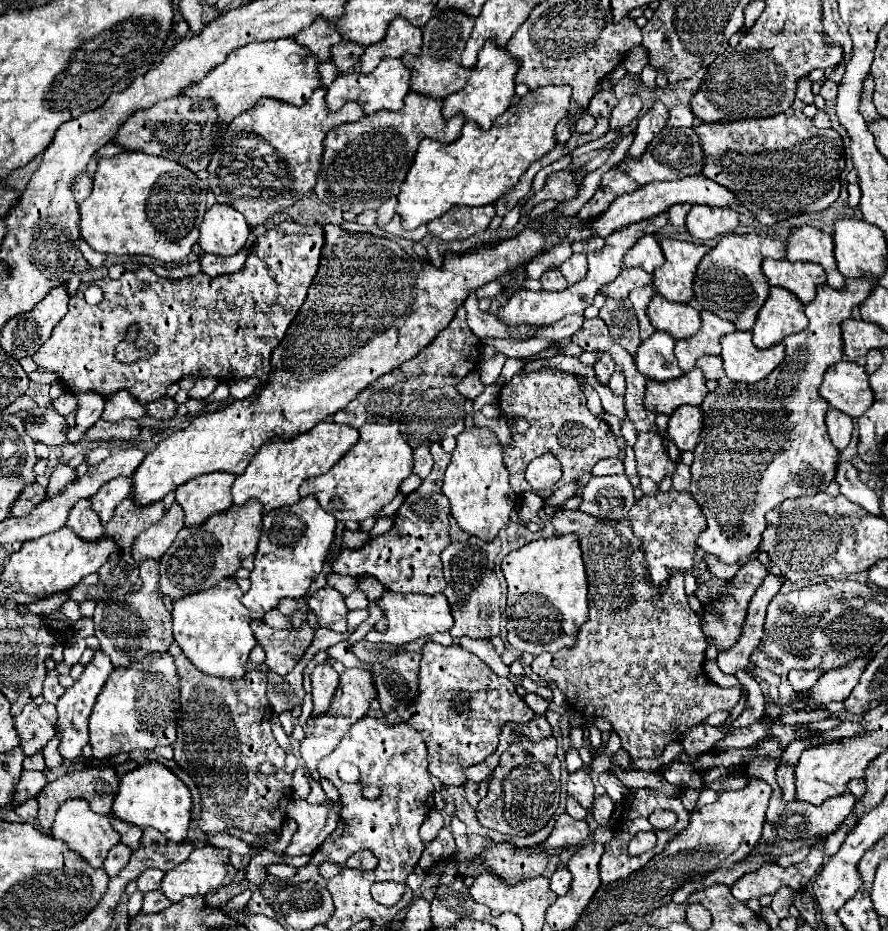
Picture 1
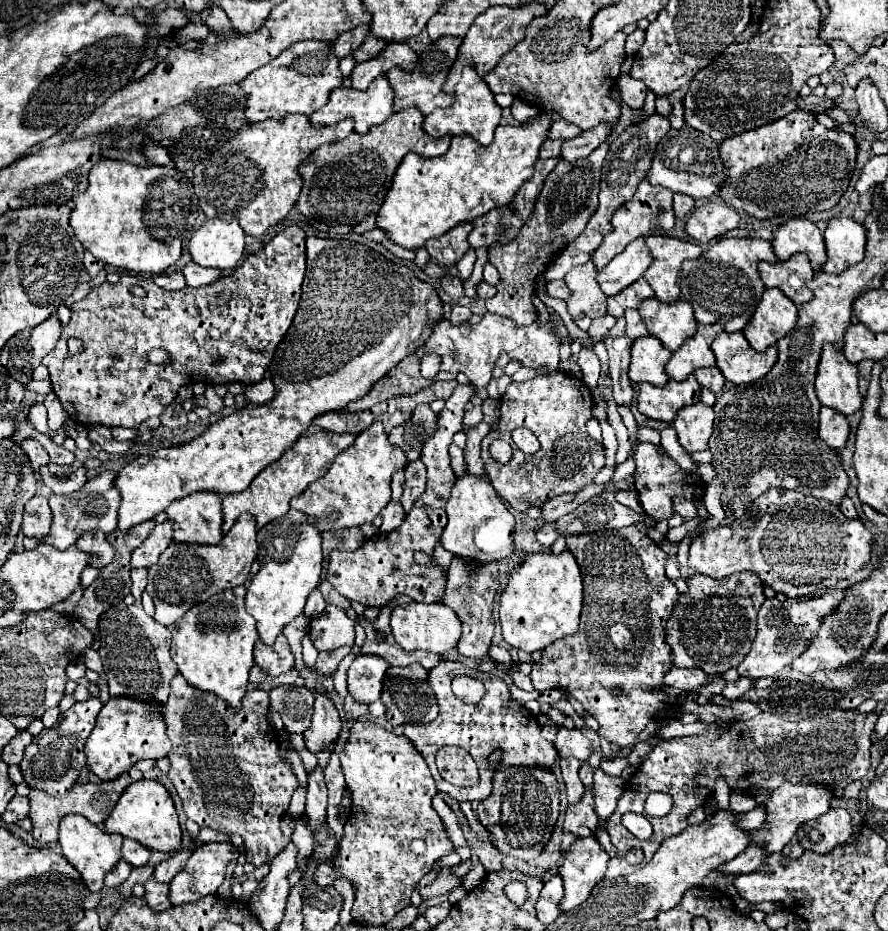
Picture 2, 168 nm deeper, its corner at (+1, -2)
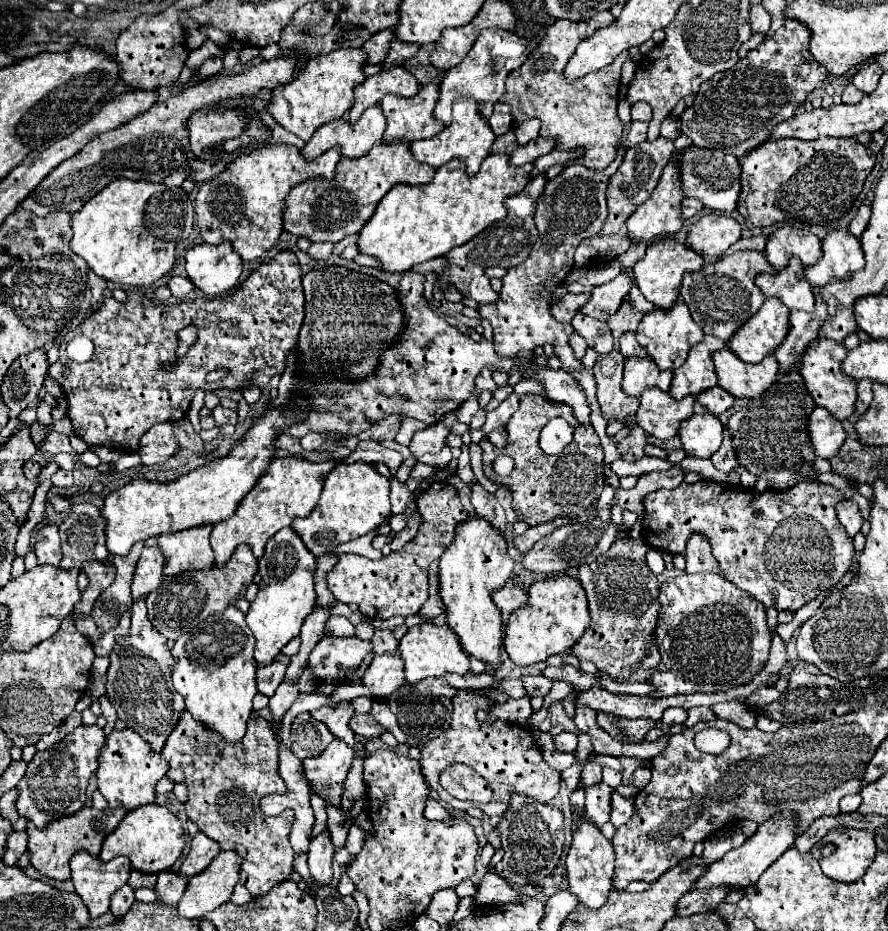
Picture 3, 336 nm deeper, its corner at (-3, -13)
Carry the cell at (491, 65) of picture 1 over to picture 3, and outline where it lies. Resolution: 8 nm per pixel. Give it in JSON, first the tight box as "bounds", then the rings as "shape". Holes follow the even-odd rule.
{"bounds":[410,98,496,176],"shape":[[[458,98],[454,102],[454,108],[452,108],[452,124],[448,128],[444,128],[440,134],[428,138],[428,140],[416,140],[410,144],[410,150],[414,154],[414,158],[422,164],[428,164],[432,168],[440,168],[444,166],[448,160],[452,158],[458,158],[460,162],[466,164],[466,172],[468,176],[474,176],[482,164],[482,160],[488,156],[490,152],[490,146],[492,142],[496,140],[488,120],[484,120],[480,116],[480,110],[478,110],[478,104],[470,98]]]}

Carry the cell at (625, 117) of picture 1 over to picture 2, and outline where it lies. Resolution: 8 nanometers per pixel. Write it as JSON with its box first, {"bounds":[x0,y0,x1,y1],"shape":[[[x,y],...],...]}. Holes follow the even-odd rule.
{"bounds":[562,125,612,163],"shape":[[[596,125],[594,129],[584,131],[580,137],[568,139],[562,145],[562,157],[570,163],[588,157],[598,145],[602,145],[612,135],[612,125]]]}

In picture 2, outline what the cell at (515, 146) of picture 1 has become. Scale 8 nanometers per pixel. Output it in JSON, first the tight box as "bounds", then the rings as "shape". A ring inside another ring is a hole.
{"bounds":[378,109,552,249],"shape":[[[540,109],[536,117],[518,127],[496,127],[490,145],[478,145],[468,135],[452,137],[450,149],[442,157],[418,157],[408,153],[392,181],[388,197],[378,211],[378,227],[402,247],[418,249],[426,239],[440,237],[462,221],[474,221],[494,207],[506,205],[516,191],[532,177],[540,145],[546,141],[552,115]]]}

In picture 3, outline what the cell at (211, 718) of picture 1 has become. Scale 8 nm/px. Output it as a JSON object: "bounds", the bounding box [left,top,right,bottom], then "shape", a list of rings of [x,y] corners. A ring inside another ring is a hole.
{"bounds":[162,710,294,896],"shape":[[[184,710],[162,750],[162,758],[170,768],[180,768],[186,776],[188,818],[208,838],[216,842],[232,840],[248,850],[240,868],[240,884],[244,884],[252,896],[262,896],[272,886],[290,878],[294,870],[294,848],[290,848],[288,834],[294,812],[284,810],[280,816],[266,816],[260,810],[260,798],[286,792],[286,784],[278,776],[278,742],[270,722],[250,718],[246,736],[238,744],[228,744],[200,722],[194,722]]]}

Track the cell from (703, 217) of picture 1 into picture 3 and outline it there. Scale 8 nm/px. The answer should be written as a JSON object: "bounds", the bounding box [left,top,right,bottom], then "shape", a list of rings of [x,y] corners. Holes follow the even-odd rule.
{"bounds":[686,214,740,256],"shape":[[[706,214],[696,220],[686,236],[686,244],[704,256],[722,256],[740,240],[740,224],[732,216]]]}

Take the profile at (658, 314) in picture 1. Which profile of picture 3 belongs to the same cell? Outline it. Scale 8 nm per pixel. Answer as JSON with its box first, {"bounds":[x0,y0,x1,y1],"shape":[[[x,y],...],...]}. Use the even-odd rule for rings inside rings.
{"bounds":[636,300,704,370],"shape":[[[678,300],[672,308],[668,310],[652,310],[650,314],[646,314],[640,322],[638,334],[636,334],[636,342],[646,348],[646,354],[658,364],[658,368],[662,370],[674,370],[678,366],[682,366],[686,362],[688,350],[702,342],[704,332],[702,332],[702,324],[694,322],[690,316],[690,310],[686,308],[686,304],[682,300]]]}

